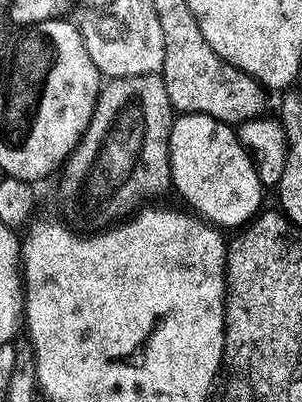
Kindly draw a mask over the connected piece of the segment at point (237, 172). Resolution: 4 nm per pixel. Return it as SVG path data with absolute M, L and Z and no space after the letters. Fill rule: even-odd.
M184 113L175 116L170 136L170 180L187 201L185 204L211 225L242 227L263 208L262 180L256 175L250 154L238 142L235 126L225 125L208 115Z

